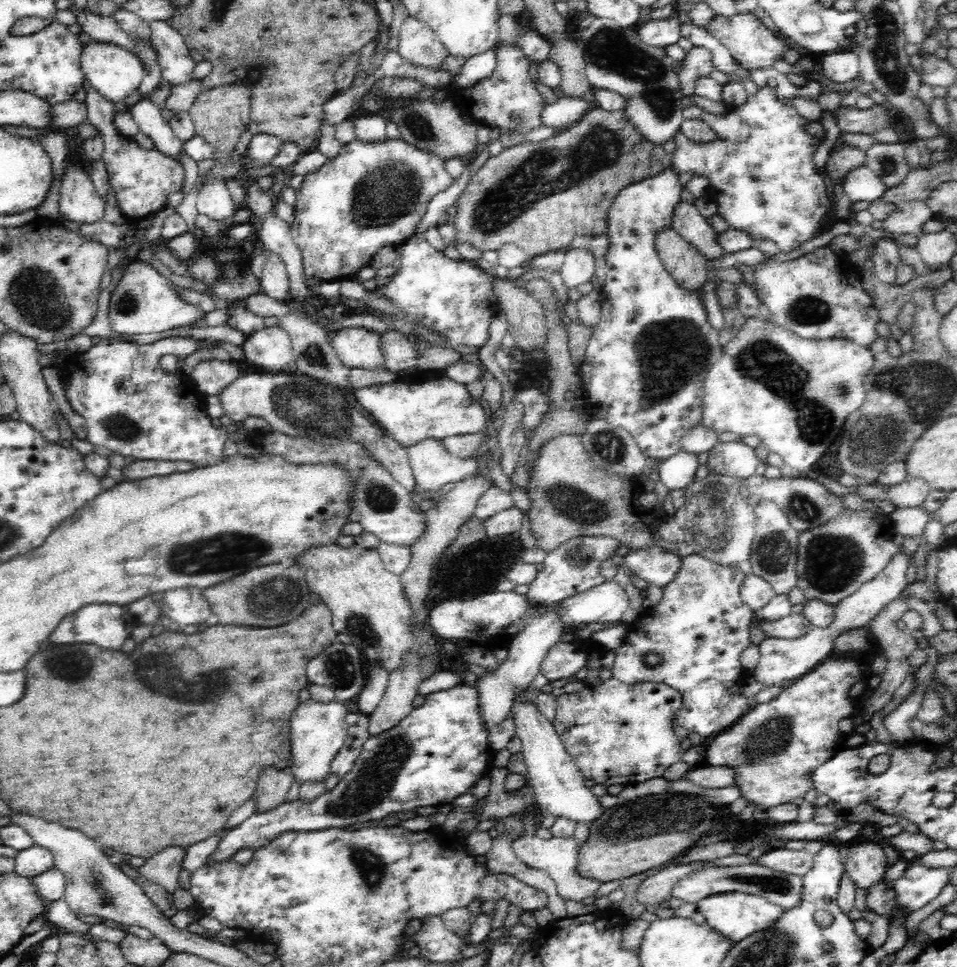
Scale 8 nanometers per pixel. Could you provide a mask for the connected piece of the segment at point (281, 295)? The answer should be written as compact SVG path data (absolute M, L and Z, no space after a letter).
M264 248L268 253L266 265L263 266L260 286L264 288L264 294L275 301L286 300L289 292L289 276L286 264L278 254Z

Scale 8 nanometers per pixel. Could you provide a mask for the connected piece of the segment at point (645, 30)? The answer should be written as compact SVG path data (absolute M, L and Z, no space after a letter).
M672 16L672 18L640 22L636 29L638 37L644 44L665 48L669 44L677 43L682 38L680 24L680 18Z

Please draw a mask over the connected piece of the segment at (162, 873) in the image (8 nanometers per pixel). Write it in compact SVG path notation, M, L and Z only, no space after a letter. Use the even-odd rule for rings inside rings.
M178 846L166 848L156 856L145 860L146 863L137 870L146 880L160 884L172 895L179 887L178 875L183 870L182 861L186 849L187 847L178 848Z

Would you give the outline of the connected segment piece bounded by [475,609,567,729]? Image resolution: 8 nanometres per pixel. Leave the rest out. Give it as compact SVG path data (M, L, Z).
M551 609L537 617L532 623L523 627L522 632L512 640L508 640L505 645L508 648L508 658L501 664L501 668L494 674L486 674L477 681L477 688L481 701L481 714L489 729L500 726L506 718L511 717L511 704L518 691L524 691L532 684L536 678L542 660L546 657L548 650L560 642L560 638L565 634L567 629L558 619L556 611Z

